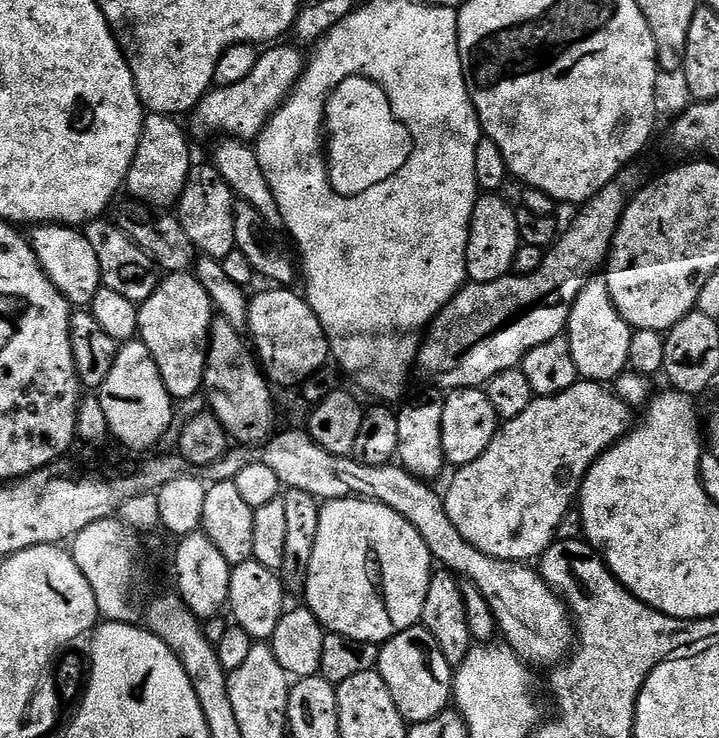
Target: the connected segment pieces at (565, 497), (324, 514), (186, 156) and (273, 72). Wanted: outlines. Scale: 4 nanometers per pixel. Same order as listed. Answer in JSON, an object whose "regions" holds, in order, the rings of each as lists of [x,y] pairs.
{"regions":[[[[581,379],[574,386],[553,396],[533,399],[522,414],[503,421],[490,446],[474,462],[457,467],[456,477],[443,493],[444,508],[458,534],[482,554],[496,560],[532,562],[557,539],[556,527],[568,512],[568,503],[574,500],[574,484],[564,476],[583,477],[594,461],[629,431],[630,405],[621,400],[611,387],[594,380]]],[[[361,497],[327,500],[319,507],[317,532],[302,581],[303,603],[329,633],[357,644],[379,646],[423,621],[426,590],[433,575],[434,559],[426,542],[415,526],[390,506]]],[[[153,112],[144,118],[144,132],[140,135],[138,150],[132,159],[126,186],[150,204],[179,201],[180,191],[194,167],[192,152],[188,149],[188,136],[176,120],[179,119],[162,112]]],[[[272,48],[269,52],[261,51],[254,70],[247,78],[236,84],[213,87],[207,94],[201,95],[198,101],[201,122],[214,132],[224,132],[220,134],[227,134],[245,142],[255,141],[268,123],[268,117],[284,103],[288,93],[296,87],[296,82],[305,67],[305,57],[300,57],[296,48]]]]}

